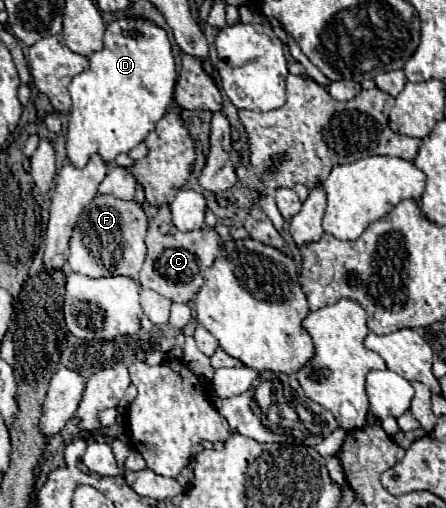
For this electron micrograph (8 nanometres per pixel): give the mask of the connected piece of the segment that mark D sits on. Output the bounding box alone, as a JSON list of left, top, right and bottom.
[65,18,175,168]

